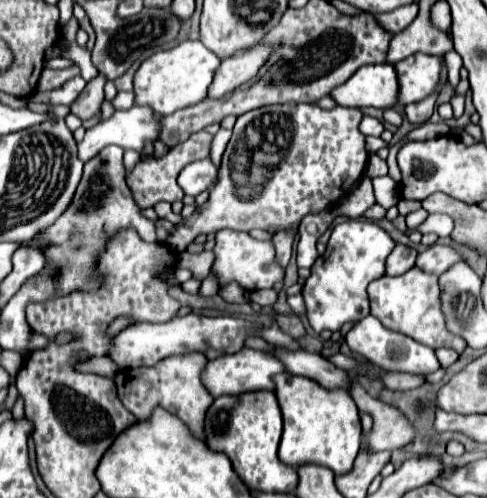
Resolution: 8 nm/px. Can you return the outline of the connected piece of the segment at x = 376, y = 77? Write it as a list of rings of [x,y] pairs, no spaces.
[[[390,63],[364,65],[344,85],[332,91],[332,97],[342,107],[378,107],[388,109],[398,105],[398,77]]]

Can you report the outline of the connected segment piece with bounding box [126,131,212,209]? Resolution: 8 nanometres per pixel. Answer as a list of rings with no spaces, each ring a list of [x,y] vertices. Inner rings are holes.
[[[198,131],[192,137],[188,137],[186,141],[182,141],[180,145],[174,145],[164,157],[154,157],[154,155],[140,157],[140,161],[134,165],[134,169],[130,171],[130,175],[126,179],[130,189],[132,189],[132,193],[134,193],[134,197],[138,199],[136,203],[142,209],[148,209],[148,207],[154,207],[158,201],[168,201],[168,203],[182,201],[184,199],[184,191],[180,189],[176,177],[178,177],[180,169],[186,167],[190,161],[208,157],[210,141],[212,141],[212,135],[208,135],[206,131]]]

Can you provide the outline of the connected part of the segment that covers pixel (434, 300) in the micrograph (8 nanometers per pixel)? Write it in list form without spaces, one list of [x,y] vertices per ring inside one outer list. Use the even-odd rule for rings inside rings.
[[[412,267],[400,277],[384,275],[368,285],[368,295],[370,295],[372,315],[380,319],[388,329],[400,331],[424,345],[430,345],[432,349],[450,347],[456,349],[458,355],[464,353],[466,349],[464,339],[456,337],[454,333],[448,333],[444,313],[440,311],[440,287],[436,275],[426,273],[420,267]]]

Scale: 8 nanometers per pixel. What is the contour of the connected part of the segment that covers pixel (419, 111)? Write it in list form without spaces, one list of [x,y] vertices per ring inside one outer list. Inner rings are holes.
[[[436,89],[436,91],[430,95],[430,97],[426,97],[424,101],[420,101],[420,103],[410,103],[410,105],[406,107],[406,117],[410,119],[410,123],[426,123],[426,121],[430,119],[439,92],[440,89]]]

